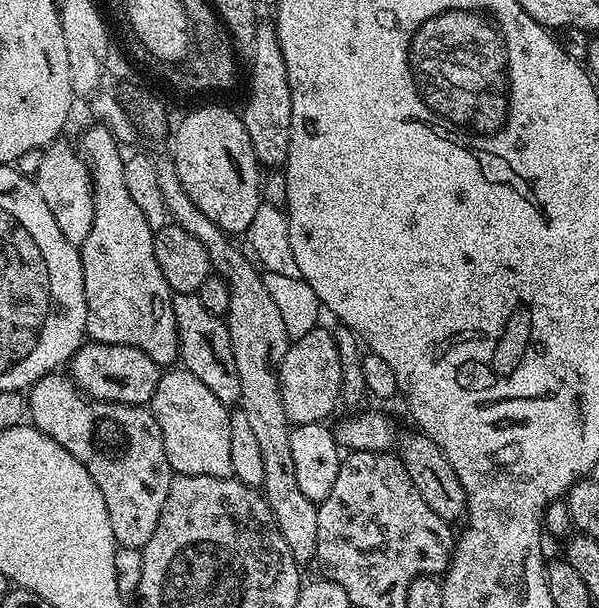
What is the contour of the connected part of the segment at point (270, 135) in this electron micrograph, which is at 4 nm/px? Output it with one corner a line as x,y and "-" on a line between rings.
272,21
256,23
255,44
251,51
253,63
249,66
249,95
245,98
245,110
240,111
247,134
251,136
258,163
262,167
284,167
291,140
291,88
287,80
287,64
281,51
280,36

